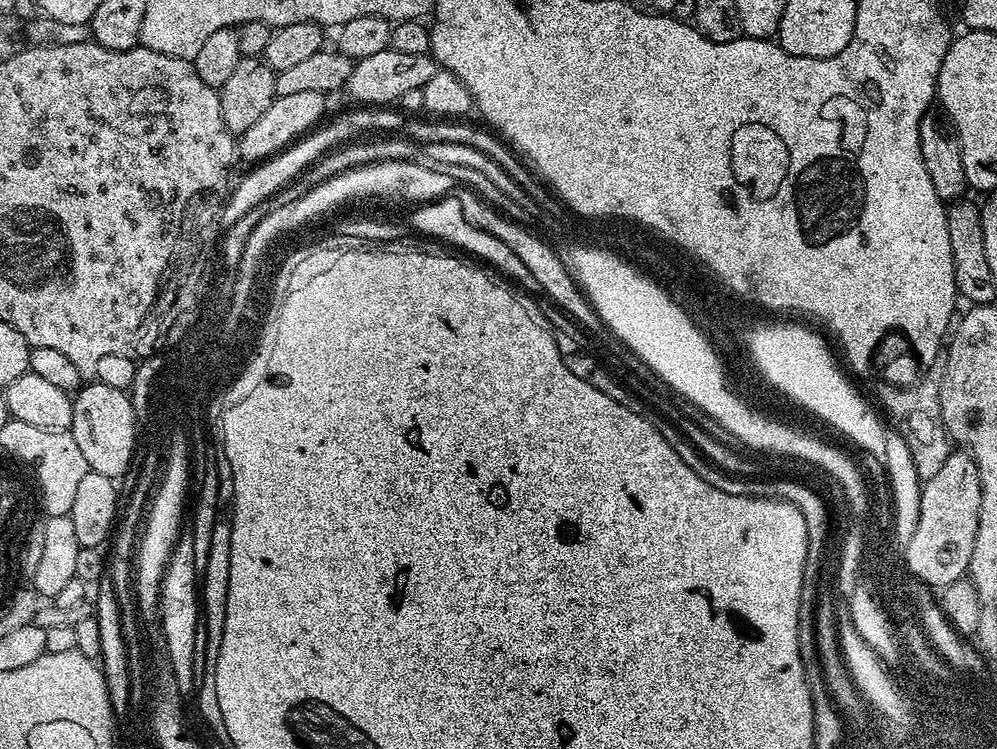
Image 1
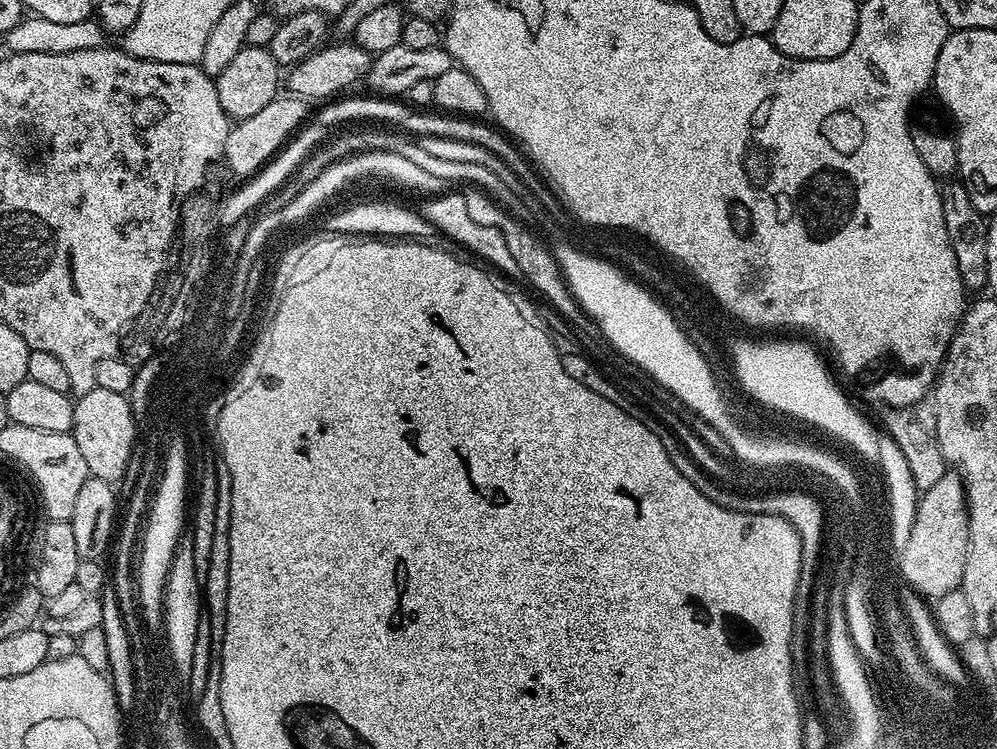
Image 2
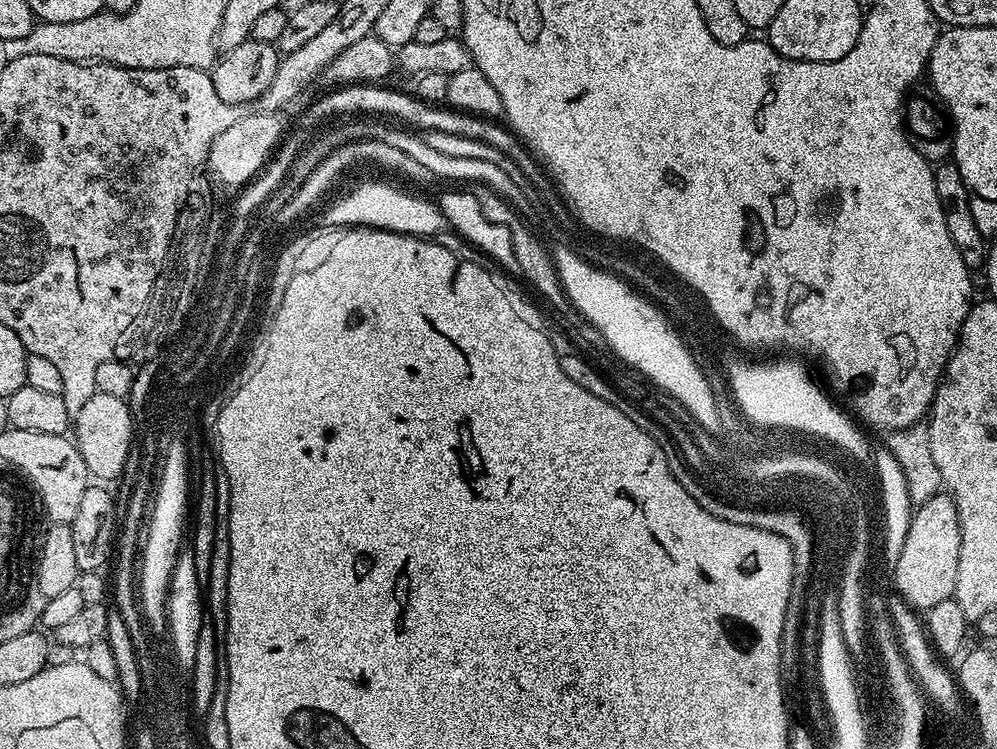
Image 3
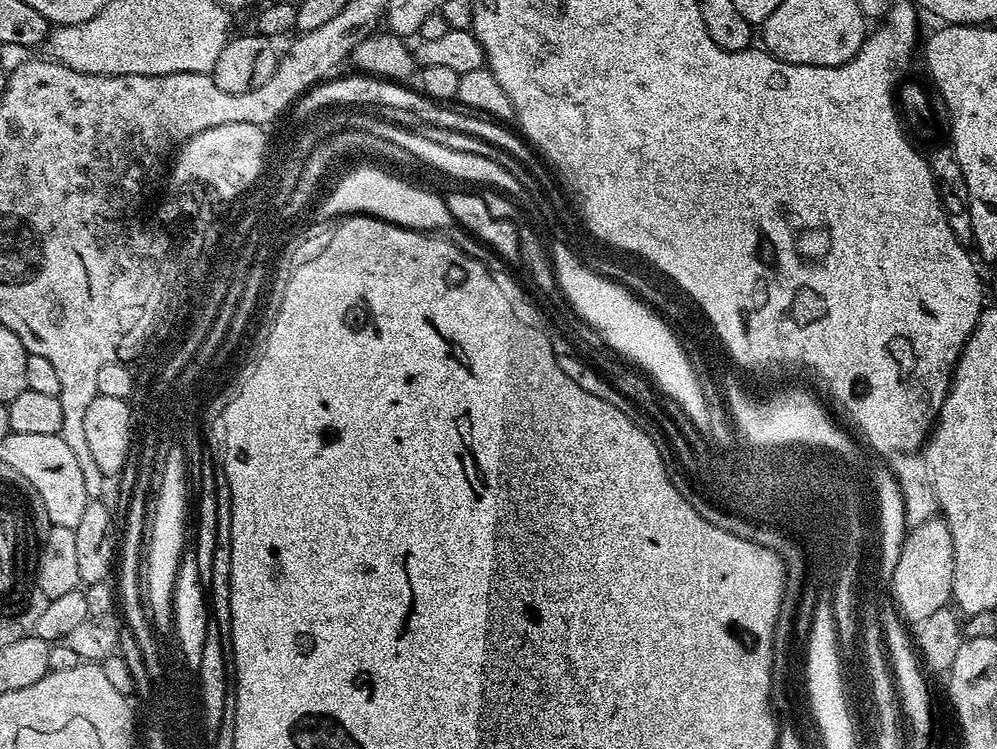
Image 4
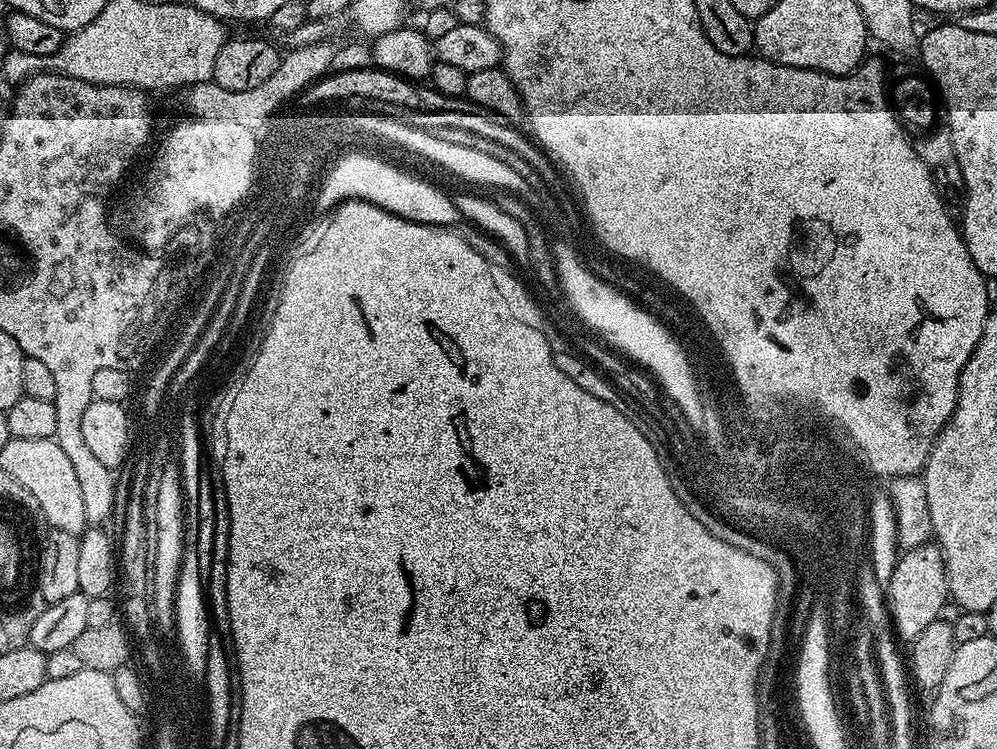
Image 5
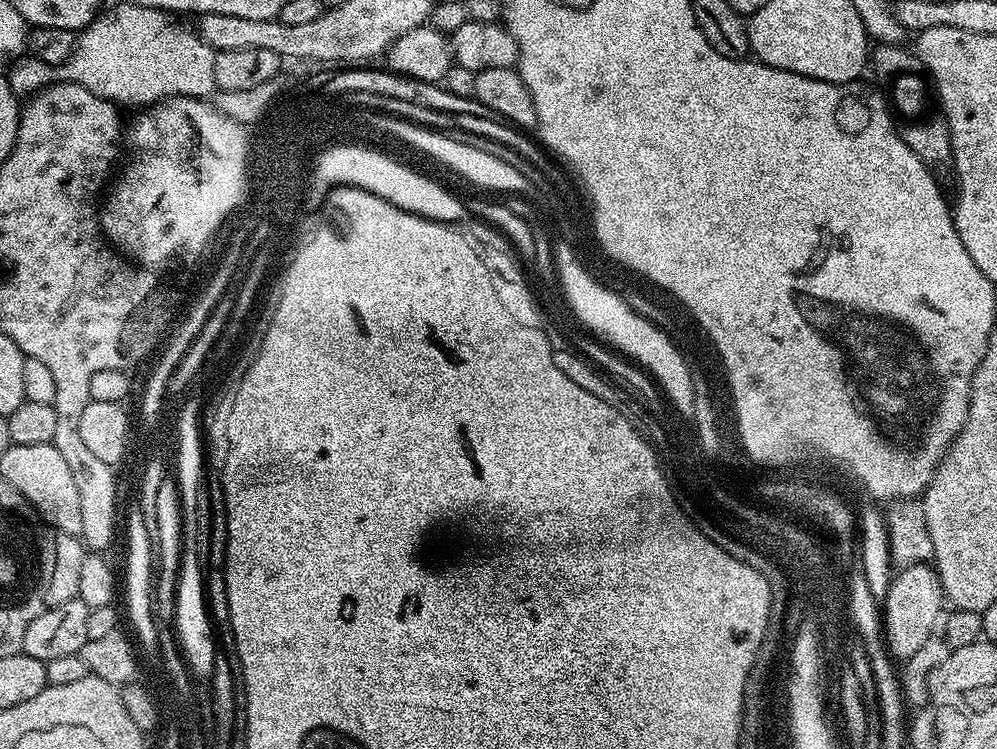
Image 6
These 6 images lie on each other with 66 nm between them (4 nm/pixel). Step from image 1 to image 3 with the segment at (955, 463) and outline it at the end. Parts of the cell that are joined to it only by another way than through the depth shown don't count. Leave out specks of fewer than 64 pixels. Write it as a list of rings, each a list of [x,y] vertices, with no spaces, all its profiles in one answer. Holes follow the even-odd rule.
[[[951,495],[930,498],[911,513],[901,554],[894,565],[895,591],[916,610],[926,610],[946,602],[956,595],[958,582],[958,554],[962,550],[962,534],[956,502]]]

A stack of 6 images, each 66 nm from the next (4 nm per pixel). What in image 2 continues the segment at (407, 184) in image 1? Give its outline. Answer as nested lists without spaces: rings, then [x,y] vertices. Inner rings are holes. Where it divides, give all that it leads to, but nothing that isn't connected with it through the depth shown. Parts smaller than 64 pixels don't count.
[[[382,150],[360,152],[357,156],[347,156],[344,160],[334,162],[326,170],[322,170],[322,174],[318,174],[318,178],[314,178],[314,182],[310,182],[310,186],[306,186],[306,190],[302,190],[302,194],[298,194],[295,203],[288,207],[287,211],[279,212],[277,216],[272,215],[272,224],[278,225],[281,221],[306,217],[305,212],[308,212],[308,209],[315,212],[320,210],[327,200],[334,199],[343,188],[348,188],[351,184],[358,183],[359,180],[393,180],[394,183],[401,184],[404,188],[417,188],[420,192],[428,192],[424,194],[440,194],[446,188],[445,180],[434,177],[429,171],[422,170],[418,163],[412,161],[408,156]]]

